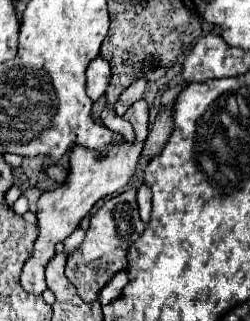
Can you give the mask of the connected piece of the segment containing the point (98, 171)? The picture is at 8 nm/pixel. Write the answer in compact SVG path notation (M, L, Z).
M137 100L135 104L129 106L129 110L123 116L125 120L131 122L137 134L137 142L133 146L125 144L123 148L115 148L111 156L95 156L95 152L87 152L87 148L75 148L75 152L69 154L71 160L71 176L67 178L65 184L61 184L55 190L43 192L41 198L37 200L37 228L39 228L39 238L35 240L35 250L31 258L25 262L23 272L21 272L21 286L24 290L41 295L47 288L45 280L45 266L55 254L55 244L65 240L77 226L79 222L91 212L97 200L105 198L107 194L115 194L127 186L139 166L139 156L145 144L145 138L149 134L149 106L145 100Z

